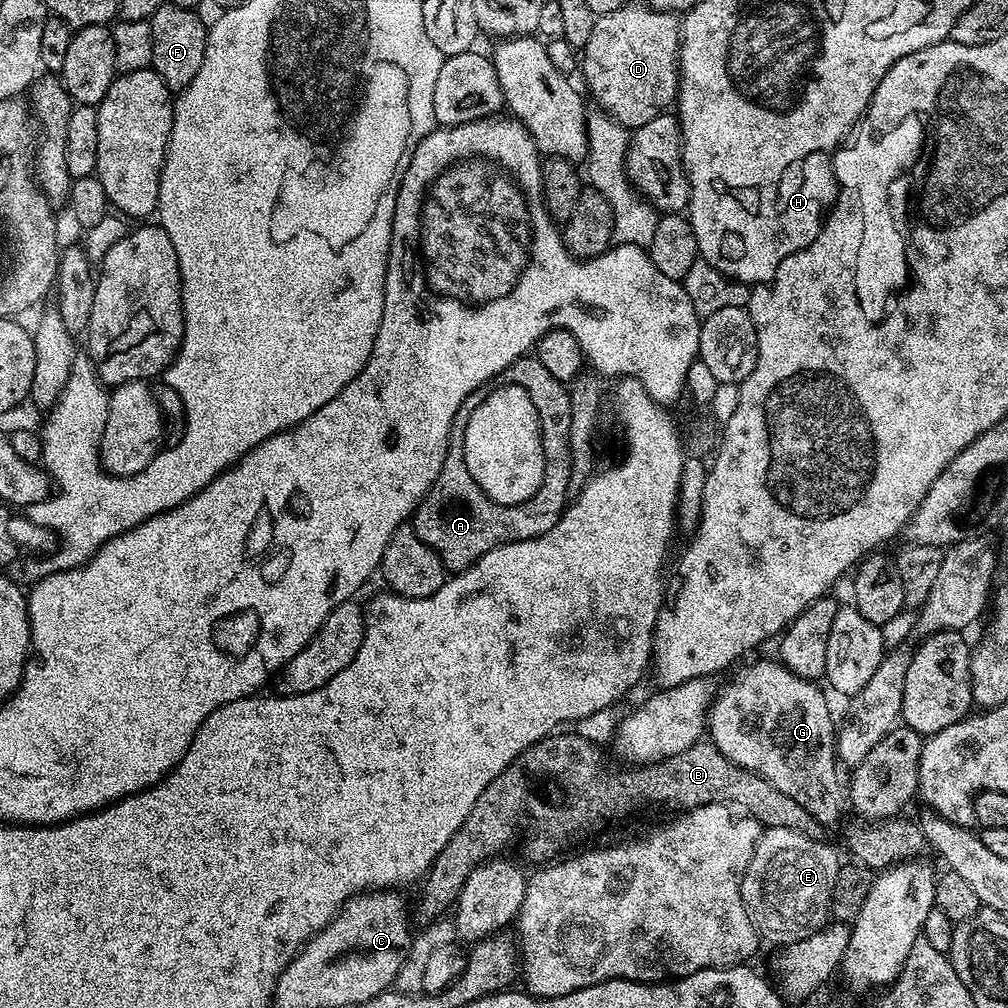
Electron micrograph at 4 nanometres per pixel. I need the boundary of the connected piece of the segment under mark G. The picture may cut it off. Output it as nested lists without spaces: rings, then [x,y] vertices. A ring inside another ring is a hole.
[[[776,658],[756,660],[745,668],[739,668],[731,673],[733,676],[721,688],[715,689],[712,697],[706,721],[706,732],[711,743],[730,763],[756,772],[766,778],[766,782],[778,786],[782,794],[790,794],[794,802],[806,806],[817,825],[838,823],[844,804],[846,808],[846,788],[840,785],[840,776],[836,773],[838,728],[835,723],[832,725],[832,712],[824,697],[825,689],[820,689],[819,683],[803,680]]]

